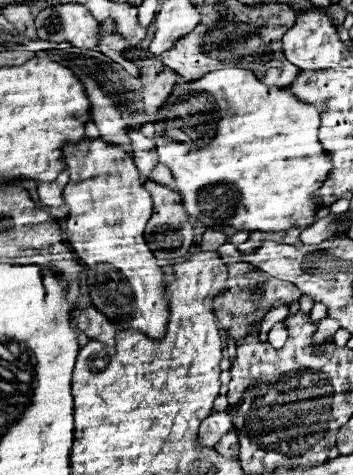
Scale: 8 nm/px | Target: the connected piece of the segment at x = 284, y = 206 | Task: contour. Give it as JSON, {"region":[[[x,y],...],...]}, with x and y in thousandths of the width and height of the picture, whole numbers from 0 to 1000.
{"region":[[[688,143],[592,152],[558,173],[507,168],[484,215],[513,215],[552,198],[592,198],[609,219],[592,240],[575,240],[581,265],[467,278],[473,286],[445,295],[450,341],[484,354],[530,451],[586,480],[660,476],[666,484],[700,488],[802,488],[830,476],[847,484],[881,476],[898,442],[909,438],[898,400],[943,354],[932,324],[898,291],[904,236],[881,219],[836,206],[824,189],[756,181],[728,168],[711,147]]]}

